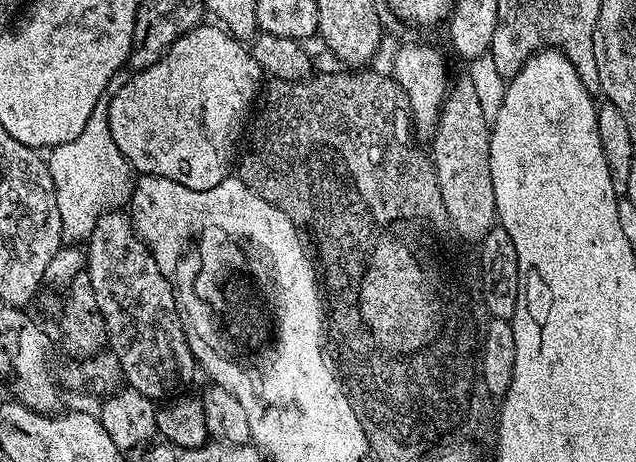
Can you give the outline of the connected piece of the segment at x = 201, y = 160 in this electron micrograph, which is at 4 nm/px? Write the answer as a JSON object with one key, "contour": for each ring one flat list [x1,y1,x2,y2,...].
{"contour":[[199,25,193,27,188,33,178,36,178,40,170,46,169,53,160,61,156,61,156,65,152,65,143,71,134,71,131,74,131,79,114,96,112,96,113,94,109,96,108,106,106,108,108,125,112,129,112,141,116,141,116,149,120,149,120,153,124,153,124,157,130,162,130,166,135,172,141,173,142,175,159,175,168,181,176,181,193,191,216,189,216,185,220,185,220,181,231,178,232,172,236,167,236,151,234,155,234,148,237,145,239,148,240,145,240,141,238,143,237,139,234,138,234,131,240,130,241,127,243,130,244,119,242,123,242,115,247,114,246,116,249,116,251,114,252,108,259,98,260,88,264,83,262,66,255,61,254,54,243,40,234,38,229,31,223,29,221,26,206,26]]}

